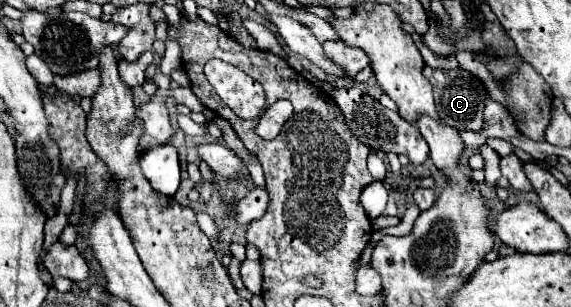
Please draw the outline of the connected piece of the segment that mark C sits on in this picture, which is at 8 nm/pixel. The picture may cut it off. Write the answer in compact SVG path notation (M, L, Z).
M424 67L424 77L432 83L434 87L434 101L438 107L438 115L440 119L462 131L474 131L480 133L484 127L484 101L486 101L486 87L484 83L480 83L472 73L464 71L464 69L452 69L452 71L444 71L444 69L432 69L432 67Z

